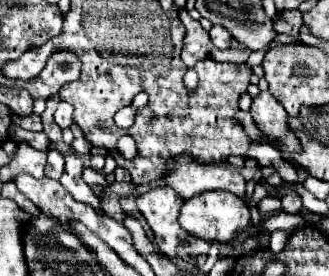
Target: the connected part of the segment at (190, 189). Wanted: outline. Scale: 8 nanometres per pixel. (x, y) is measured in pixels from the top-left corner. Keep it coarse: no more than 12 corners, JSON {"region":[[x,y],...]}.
{"region":[[177,157],[163,181],[181,197],[225,189],[245,197],[245,179],[221,163]]}

